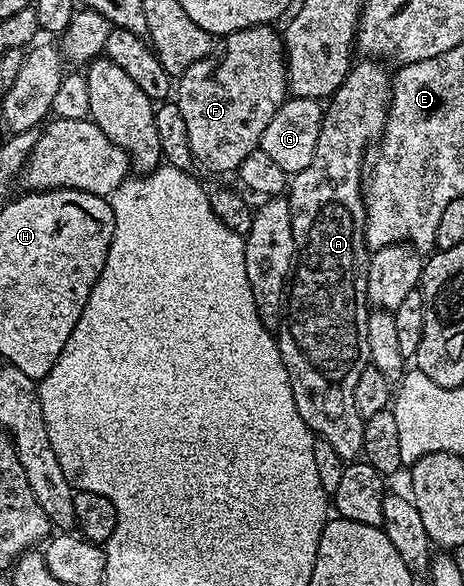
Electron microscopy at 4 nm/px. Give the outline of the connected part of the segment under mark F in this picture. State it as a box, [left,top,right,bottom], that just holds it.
[176,24,288,173]

